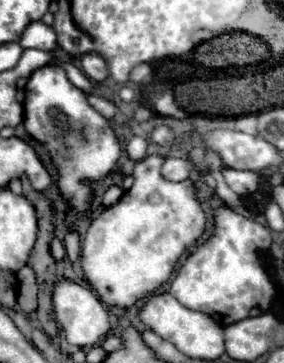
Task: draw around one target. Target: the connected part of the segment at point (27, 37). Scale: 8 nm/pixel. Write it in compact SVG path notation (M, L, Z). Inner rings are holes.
M44 22L30 24L20 40L22 48L36 48L36 50L52 50L56 46L56 34L52 26L46 26Z

